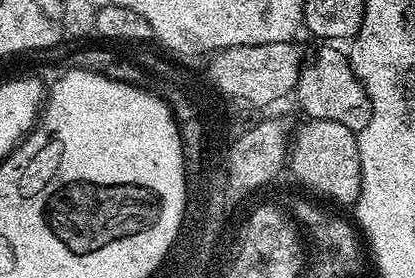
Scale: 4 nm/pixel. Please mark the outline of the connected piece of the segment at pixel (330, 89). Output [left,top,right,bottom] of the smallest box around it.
[296,45,370,133]

